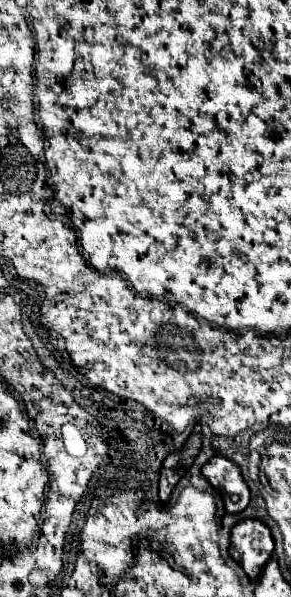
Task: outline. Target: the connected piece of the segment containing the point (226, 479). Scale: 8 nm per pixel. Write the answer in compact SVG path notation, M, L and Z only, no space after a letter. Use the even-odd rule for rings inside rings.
M212 458L202 466L204 478L216 488L224 500L228 514L242 512L250 502L250 490L240 476L240 468L228 458Z

